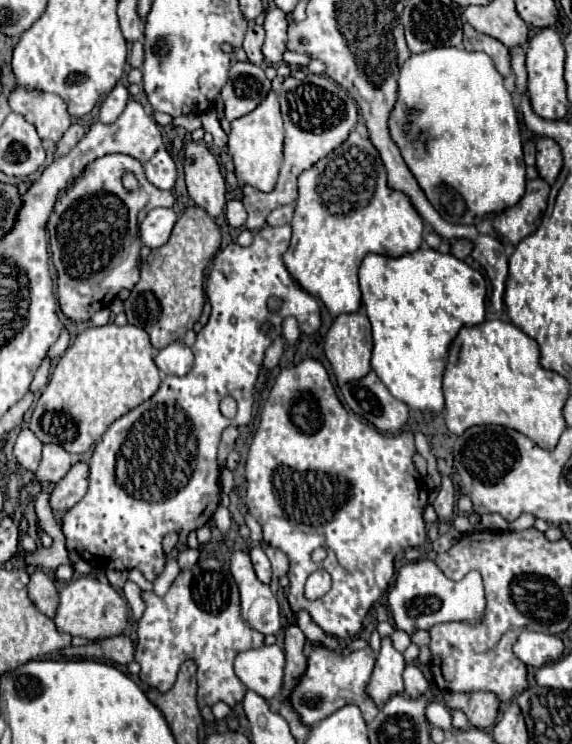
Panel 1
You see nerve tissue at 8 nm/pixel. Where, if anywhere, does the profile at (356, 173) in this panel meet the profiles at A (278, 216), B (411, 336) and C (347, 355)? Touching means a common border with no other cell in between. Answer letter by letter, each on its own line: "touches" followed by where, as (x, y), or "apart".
A: touches (293, 213)
B: touches (380, 254)
C: touches (348, 312)

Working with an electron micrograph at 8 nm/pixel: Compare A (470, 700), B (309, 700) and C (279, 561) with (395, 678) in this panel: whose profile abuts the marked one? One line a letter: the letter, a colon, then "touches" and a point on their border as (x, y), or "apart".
A: apart
B: touches (368, 681)
C: apart

